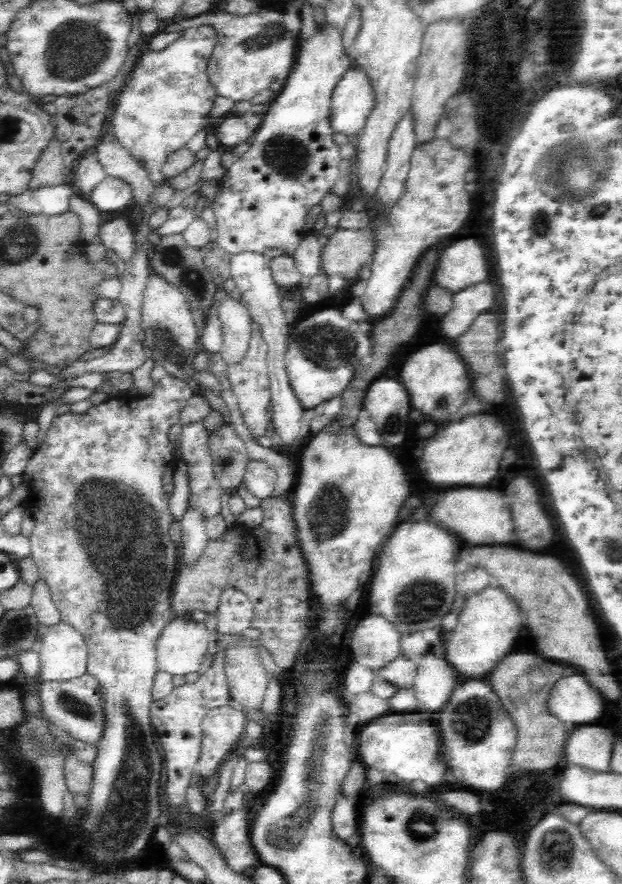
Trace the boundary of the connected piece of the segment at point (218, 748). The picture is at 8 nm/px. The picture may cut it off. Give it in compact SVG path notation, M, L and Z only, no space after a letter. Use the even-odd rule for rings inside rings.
M229 705L208 710L201 720L202 744L196 770L202 780L213 776L236 741L244 735L246 724L244 710Z

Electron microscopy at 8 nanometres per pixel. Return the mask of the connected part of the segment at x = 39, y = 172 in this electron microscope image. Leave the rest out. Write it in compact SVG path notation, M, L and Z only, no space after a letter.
M52 138L48 146L42 150L40 158L32 169L29 189L40 189L48 186L59 186L67 182L63 170L63 154L58 139Z

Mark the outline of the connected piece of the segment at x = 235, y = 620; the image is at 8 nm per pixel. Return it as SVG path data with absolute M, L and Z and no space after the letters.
M226 586L216 606L216 630L222 634L242 634L251 626L254 606L250 598L234 586Z

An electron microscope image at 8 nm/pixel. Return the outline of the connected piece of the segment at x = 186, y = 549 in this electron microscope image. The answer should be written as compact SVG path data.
M188 508L182 518L182 554L180 554L180 567L194 567L202 556L209 539L206 535L202 515Z

